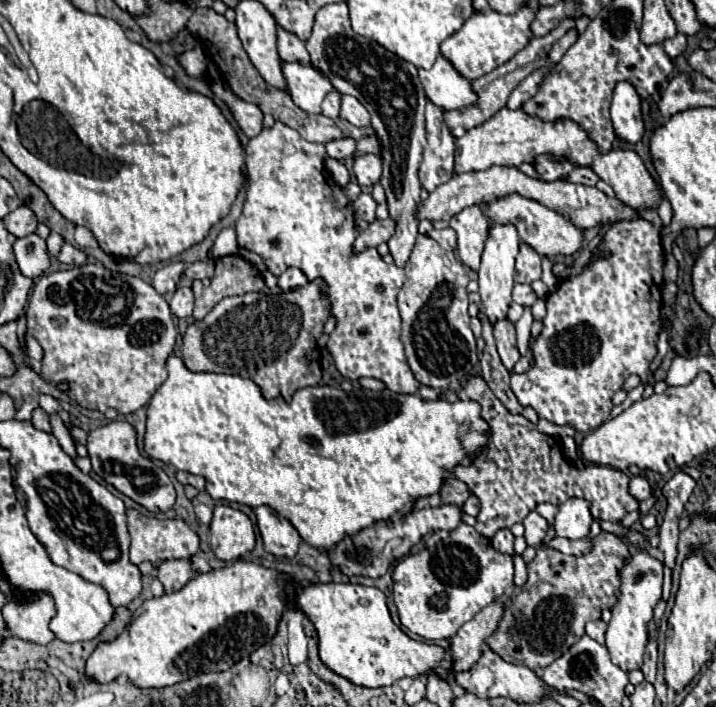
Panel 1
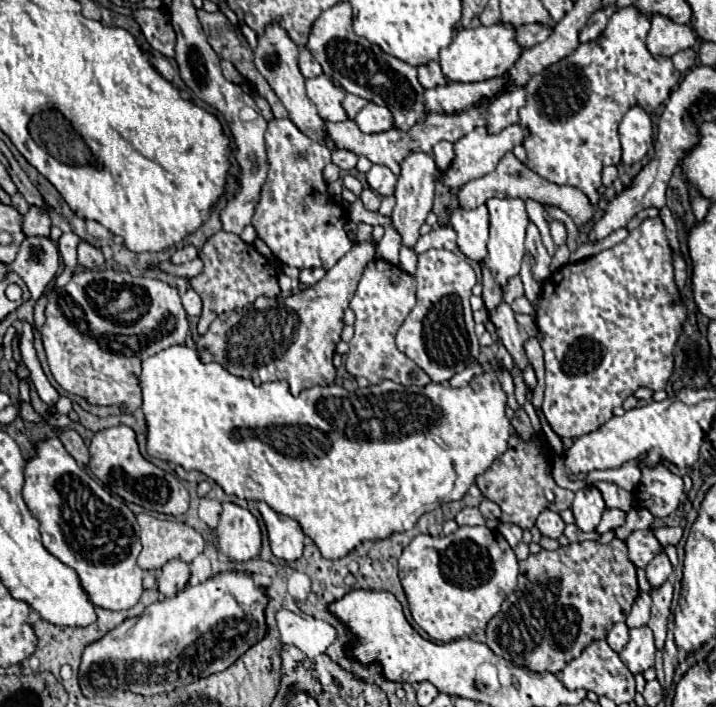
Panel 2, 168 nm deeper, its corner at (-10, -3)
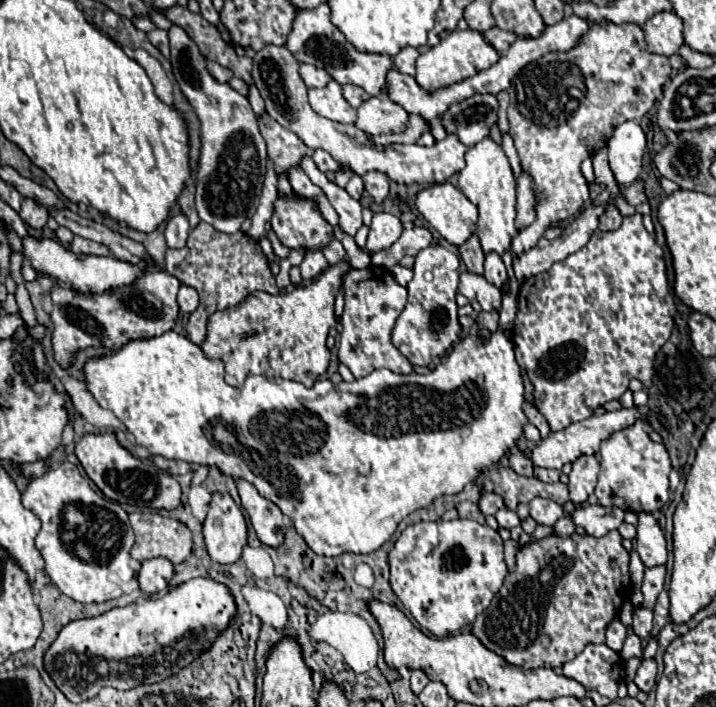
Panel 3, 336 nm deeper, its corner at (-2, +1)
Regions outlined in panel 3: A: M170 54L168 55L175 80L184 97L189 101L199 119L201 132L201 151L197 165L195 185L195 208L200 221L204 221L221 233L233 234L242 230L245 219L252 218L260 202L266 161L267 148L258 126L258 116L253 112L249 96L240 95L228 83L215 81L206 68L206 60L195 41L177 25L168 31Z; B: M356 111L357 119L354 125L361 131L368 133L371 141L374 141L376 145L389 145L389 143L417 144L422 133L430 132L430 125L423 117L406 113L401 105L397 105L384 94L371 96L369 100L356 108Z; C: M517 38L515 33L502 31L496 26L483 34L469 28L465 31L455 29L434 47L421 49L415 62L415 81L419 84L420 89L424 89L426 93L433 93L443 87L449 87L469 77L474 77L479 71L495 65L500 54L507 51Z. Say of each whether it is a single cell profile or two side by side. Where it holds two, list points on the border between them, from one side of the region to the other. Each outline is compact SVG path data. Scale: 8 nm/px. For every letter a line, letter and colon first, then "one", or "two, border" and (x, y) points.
A: one
B: two, border (410, 114), (406, 126), (401, 132), (370, 136)
C: two, border (482, 34), (482, 37), (499, 54)

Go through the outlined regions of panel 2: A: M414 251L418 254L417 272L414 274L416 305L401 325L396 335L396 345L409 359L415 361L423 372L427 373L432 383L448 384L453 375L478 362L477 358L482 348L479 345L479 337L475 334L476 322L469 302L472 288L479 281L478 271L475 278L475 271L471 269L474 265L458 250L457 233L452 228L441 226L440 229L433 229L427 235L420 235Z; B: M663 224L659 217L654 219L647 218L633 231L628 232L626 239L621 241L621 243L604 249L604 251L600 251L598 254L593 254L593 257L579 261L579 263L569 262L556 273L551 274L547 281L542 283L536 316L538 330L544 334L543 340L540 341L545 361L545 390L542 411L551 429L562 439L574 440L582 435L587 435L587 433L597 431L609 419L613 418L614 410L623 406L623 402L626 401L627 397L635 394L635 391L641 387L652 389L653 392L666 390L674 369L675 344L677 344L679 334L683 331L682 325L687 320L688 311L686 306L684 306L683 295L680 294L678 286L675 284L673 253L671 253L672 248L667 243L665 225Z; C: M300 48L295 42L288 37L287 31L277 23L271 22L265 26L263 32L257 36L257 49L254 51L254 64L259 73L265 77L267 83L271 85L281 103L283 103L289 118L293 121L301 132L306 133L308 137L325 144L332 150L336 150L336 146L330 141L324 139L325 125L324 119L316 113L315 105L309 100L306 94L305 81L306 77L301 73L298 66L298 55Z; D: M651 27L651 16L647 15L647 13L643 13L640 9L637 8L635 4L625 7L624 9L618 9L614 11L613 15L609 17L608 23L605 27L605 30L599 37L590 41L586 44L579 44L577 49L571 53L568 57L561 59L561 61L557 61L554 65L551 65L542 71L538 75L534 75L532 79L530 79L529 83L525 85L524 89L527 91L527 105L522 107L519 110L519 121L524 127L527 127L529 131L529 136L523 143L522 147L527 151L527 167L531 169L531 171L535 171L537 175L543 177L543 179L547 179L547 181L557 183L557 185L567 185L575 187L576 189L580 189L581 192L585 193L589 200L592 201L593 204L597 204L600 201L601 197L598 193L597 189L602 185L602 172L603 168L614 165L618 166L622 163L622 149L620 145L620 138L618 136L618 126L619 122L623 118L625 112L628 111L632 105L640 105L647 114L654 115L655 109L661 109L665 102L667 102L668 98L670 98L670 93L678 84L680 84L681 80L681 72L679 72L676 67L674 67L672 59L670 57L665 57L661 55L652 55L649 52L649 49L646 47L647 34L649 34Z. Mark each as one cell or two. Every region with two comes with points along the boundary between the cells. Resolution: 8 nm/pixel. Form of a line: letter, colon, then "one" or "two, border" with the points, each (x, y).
A: two, border (458, 251), (432, 247), (418, 254)
B: one
C: one
D: one

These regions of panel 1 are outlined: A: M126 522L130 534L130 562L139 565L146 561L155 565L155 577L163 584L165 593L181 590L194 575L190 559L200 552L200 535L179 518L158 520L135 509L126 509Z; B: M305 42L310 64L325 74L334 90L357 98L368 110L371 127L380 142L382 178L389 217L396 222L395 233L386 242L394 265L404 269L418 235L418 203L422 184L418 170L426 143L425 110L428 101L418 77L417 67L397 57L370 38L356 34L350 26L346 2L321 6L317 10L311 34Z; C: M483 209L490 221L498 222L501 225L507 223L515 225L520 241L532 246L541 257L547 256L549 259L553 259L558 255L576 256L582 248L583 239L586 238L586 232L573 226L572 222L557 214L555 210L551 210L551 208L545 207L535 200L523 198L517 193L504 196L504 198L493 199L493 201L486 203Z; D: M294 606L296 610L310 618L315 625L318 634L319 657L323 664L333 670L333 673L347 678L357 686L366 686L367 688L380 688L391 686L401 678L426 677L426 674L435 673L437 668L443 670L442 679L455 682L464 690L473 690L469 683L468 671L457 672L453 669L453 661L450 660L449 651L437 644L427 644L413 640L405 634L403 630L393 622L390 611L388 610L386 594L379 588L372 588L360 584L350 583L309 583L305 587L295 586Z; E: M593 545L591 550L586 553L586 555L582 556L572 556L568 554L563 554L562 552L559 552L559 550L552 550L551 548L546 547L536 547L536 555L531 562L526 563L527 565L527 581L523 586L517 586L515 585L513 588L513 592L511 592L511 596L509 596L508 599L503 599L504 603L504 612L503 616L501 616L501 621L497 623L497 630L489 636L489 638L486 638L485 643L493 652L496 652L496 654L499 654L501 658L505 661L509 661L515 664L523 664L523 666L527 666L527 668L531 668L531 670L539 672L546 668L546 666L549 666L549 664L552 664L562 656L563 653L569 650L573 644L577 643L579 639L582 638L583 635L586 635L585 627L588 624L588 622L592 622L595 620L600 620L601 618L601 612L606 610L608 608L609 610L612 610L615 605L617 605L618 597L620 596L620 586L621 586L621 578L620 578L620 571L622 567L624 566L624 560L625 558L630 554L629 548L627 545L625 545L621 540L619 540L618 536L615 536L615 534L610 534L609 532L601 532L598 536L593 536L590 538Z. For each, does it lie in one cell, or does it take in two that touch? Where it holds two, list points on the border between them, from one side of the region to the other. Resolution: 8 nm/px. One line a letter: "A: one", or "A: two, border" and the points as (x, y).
A: two, border (189, 559), (165, 559), (155, 566)
B: one
C: one
D: one
E: one

